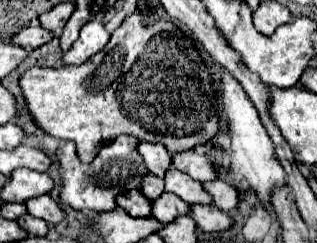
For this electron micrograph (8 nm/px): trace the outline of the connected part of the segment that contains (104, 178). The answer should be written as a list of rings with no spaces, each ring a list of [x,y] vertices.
[[[120,135],[120,137],[116,137],[116,141],[104,145],[92,163],[82,163],[78,159],[76,147],[72,141],[66,141],[64,145],[60,145],[58,153],[56,153],[60,159],[60,175],[62,175],[60,199],[76,211],[104,213],[104,211],[116,209],[118,207],[116,195],[120,195],[120,191],[138,189],[140,183],[144,181],[144,175],[148,175],[148,169],[142,163],[144,159],[140,159],[140,155],[136,155],[138,143],[140,143],[140,139],[136,139],[132,135]]]

